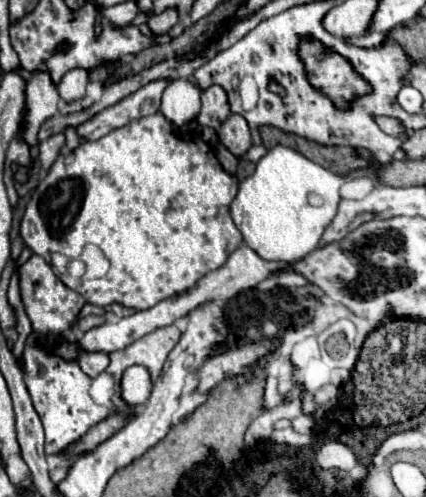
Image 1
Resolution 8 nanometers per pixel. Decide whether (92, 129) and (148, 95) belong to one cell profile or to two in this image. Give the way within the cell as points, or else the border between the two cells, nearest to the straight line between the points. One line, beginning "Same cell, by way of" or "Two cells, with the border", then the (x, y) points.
Same cell, by way of (92, 127), (141, 97)

